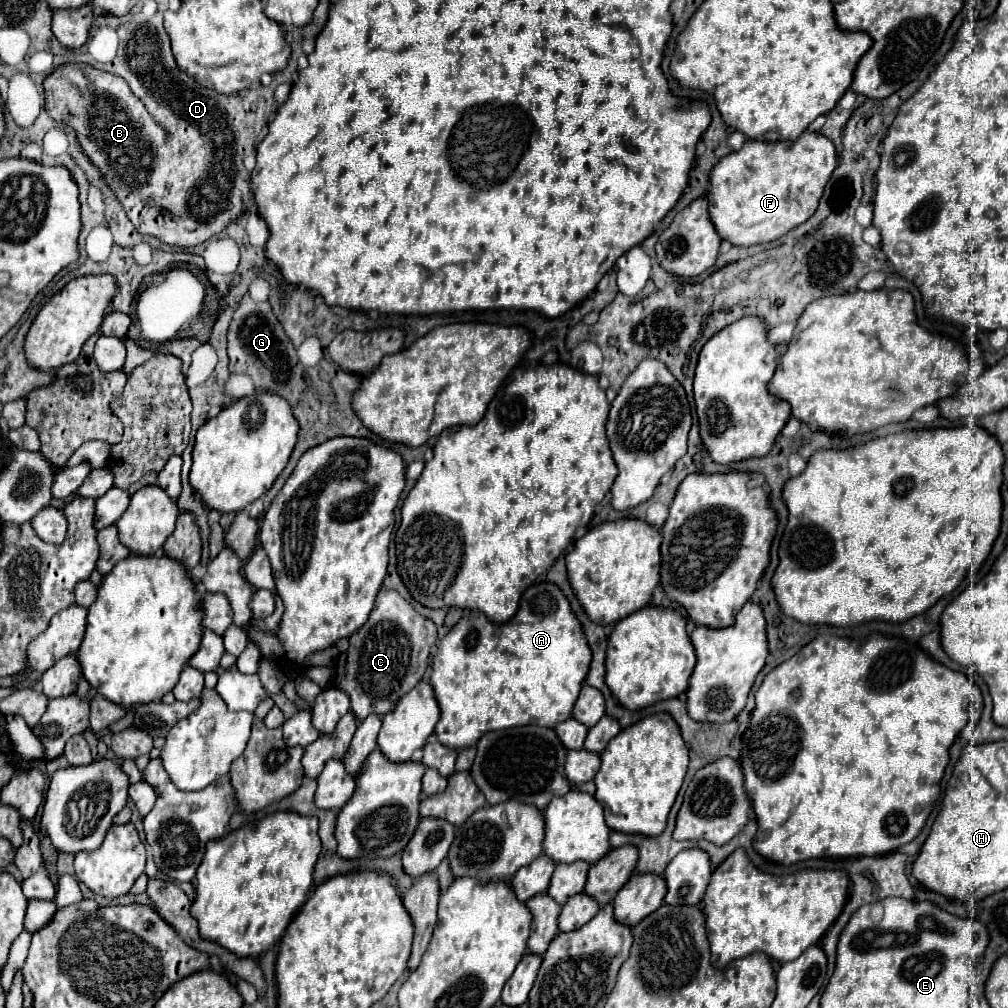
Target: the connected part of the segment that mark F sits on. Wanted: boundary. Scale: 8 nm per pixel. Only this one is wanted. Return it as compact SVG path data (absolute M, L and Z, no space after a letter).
M806 130L806 132L800 134L800 138L788 140L788 142L756 142L756 140L746 140L744 146L742 146L742 150L724 156L724 158L712 168L712 172L710 172L710 180L708 180L708 182L710 182L710 188L708 188L708 194L706 194L708 204L710 204L710 210L708 210L708 212L710 212L710 220L712 220L714 228L716 228L716 232L720 234L720 238L722 238L722 240L728 240L732 246L754 246L754 244L762 244L762 242L772 242L772 240L780 238L782 234L790 232L792 228L800 226L802 222L806 222L806 220L816 212L818 200L820 200L820 196L822 196L822 192L824 192L824 186L826 186L828 178L832 176L834 168L836 168L836 148L834 148L834 144L832 144L826 136L822 136L820 132L808 132L808 130Z

